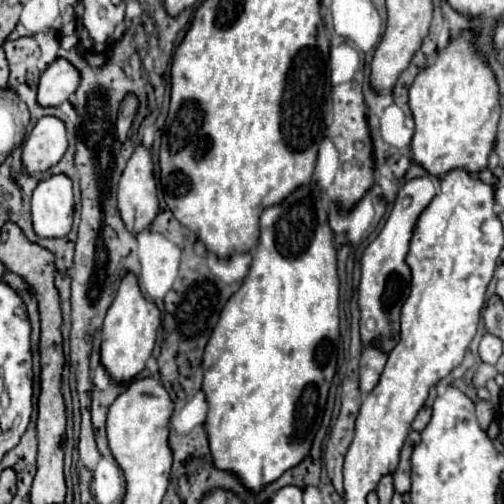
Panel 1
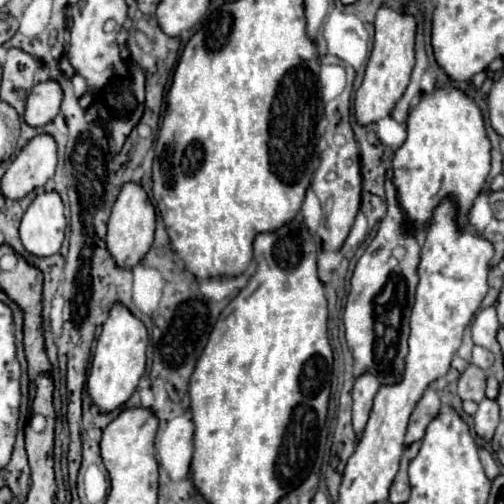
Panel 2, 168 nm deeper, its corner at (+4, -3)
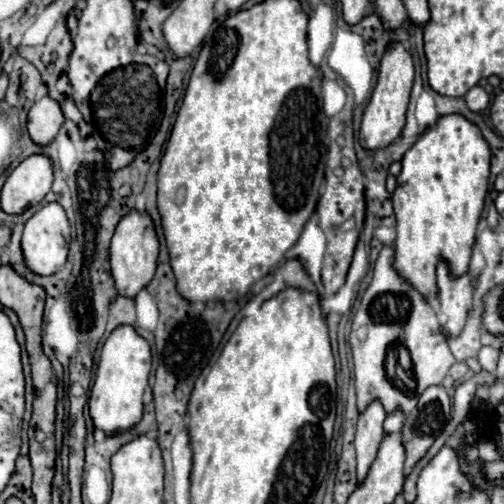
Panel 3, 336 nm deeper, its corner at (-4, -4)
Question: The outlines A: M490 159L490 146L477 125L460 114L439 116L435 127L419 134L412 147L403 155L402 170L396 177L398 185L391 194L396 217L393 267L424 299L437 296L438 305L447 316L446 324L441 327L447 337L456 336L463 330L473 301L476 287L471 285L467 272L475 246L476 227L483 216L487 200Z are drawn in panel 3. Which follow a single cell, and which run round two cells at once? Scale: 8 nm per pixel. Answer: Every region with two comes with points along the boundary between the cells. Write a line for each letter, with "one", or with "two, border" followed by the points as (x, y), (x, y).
A: two, border (466, 274), (453, 276), (446, 263), (441, 261), (435, 271), (437, 296)

